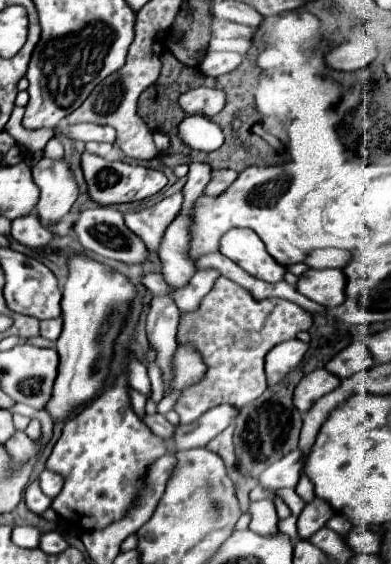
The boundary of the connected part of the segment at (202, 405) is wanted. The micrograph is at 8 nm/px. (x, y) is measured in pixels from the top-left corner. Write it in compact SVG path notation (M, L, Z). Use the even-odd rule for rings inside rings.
M219 277L213 289L201 301L199 311L183 315L179 323L179 339L195 343L209 367L205 379L195 387L189 387L175 405L181 423L193 423L219 403L243 407L245 403L255 401L267 389L263 371L263 359L267 351L275 343L295 339L299 331L309 331L311 325L313 313L301 309L299 305L277 297L263 299L259 303L237 283Z

